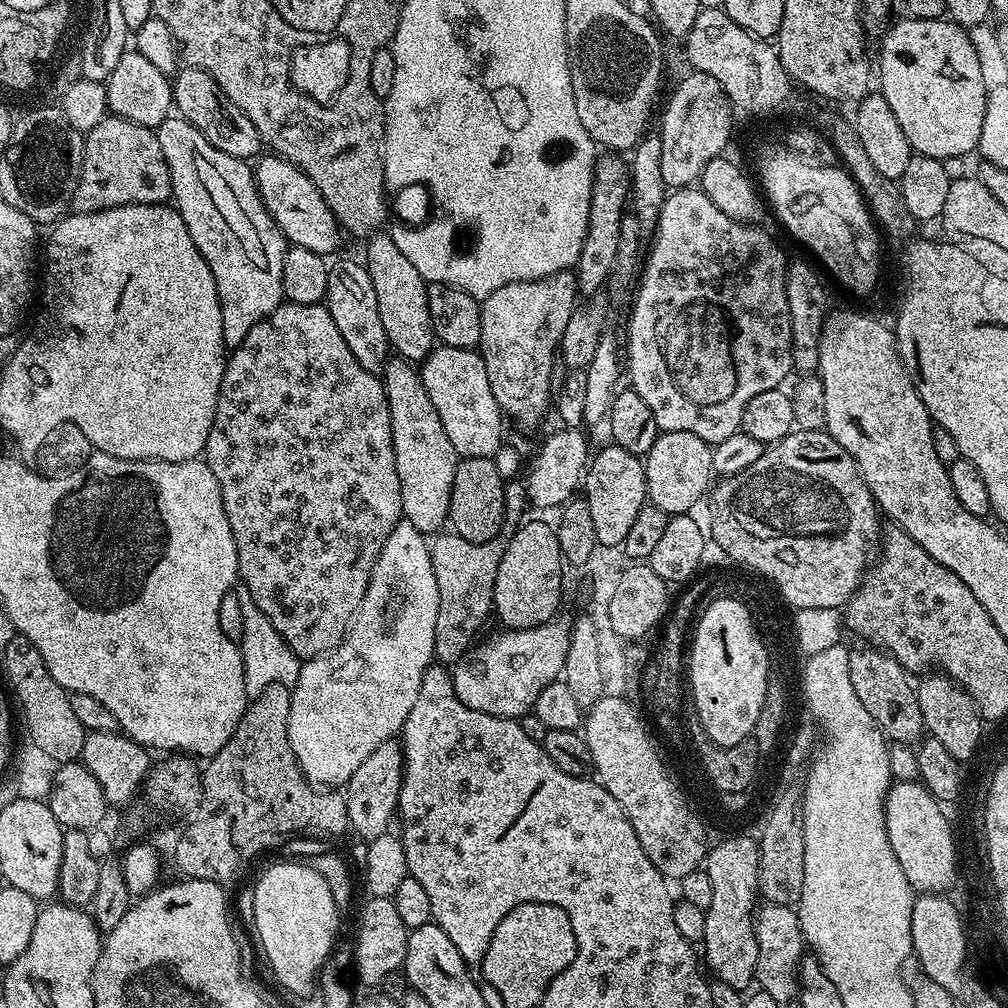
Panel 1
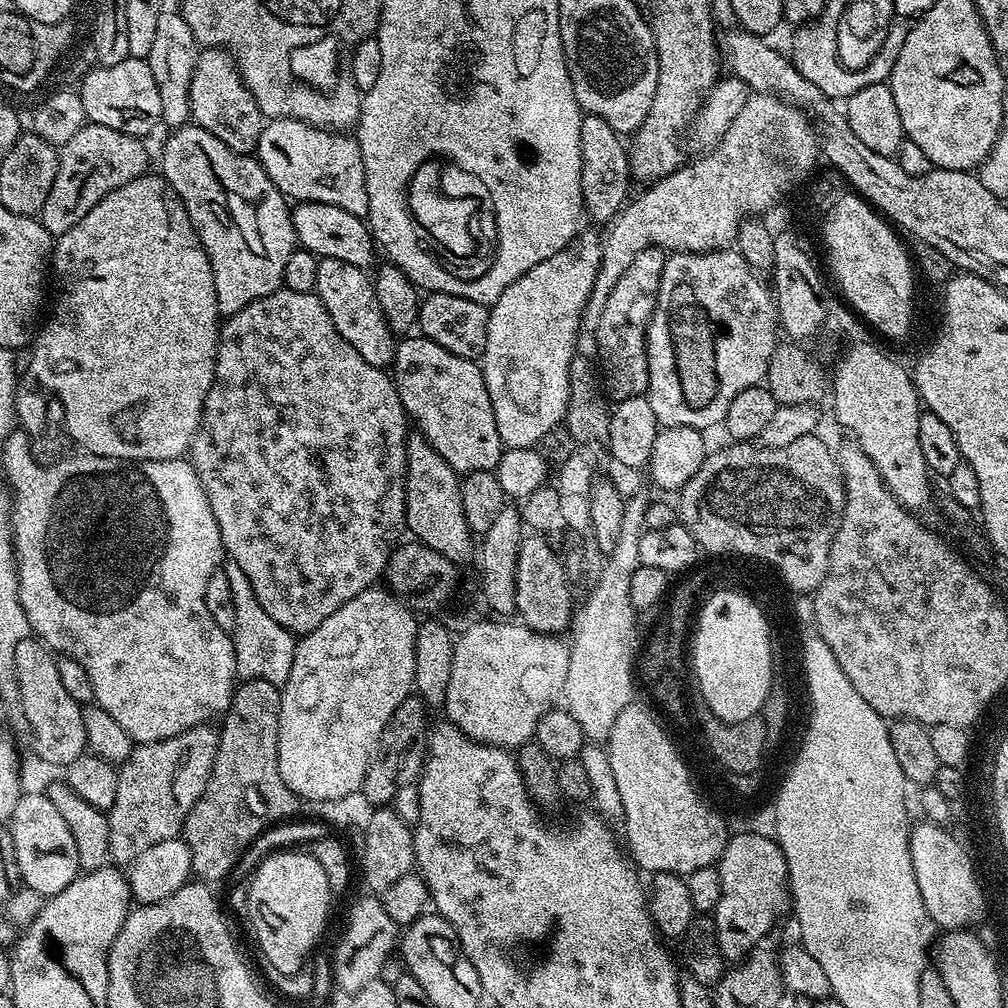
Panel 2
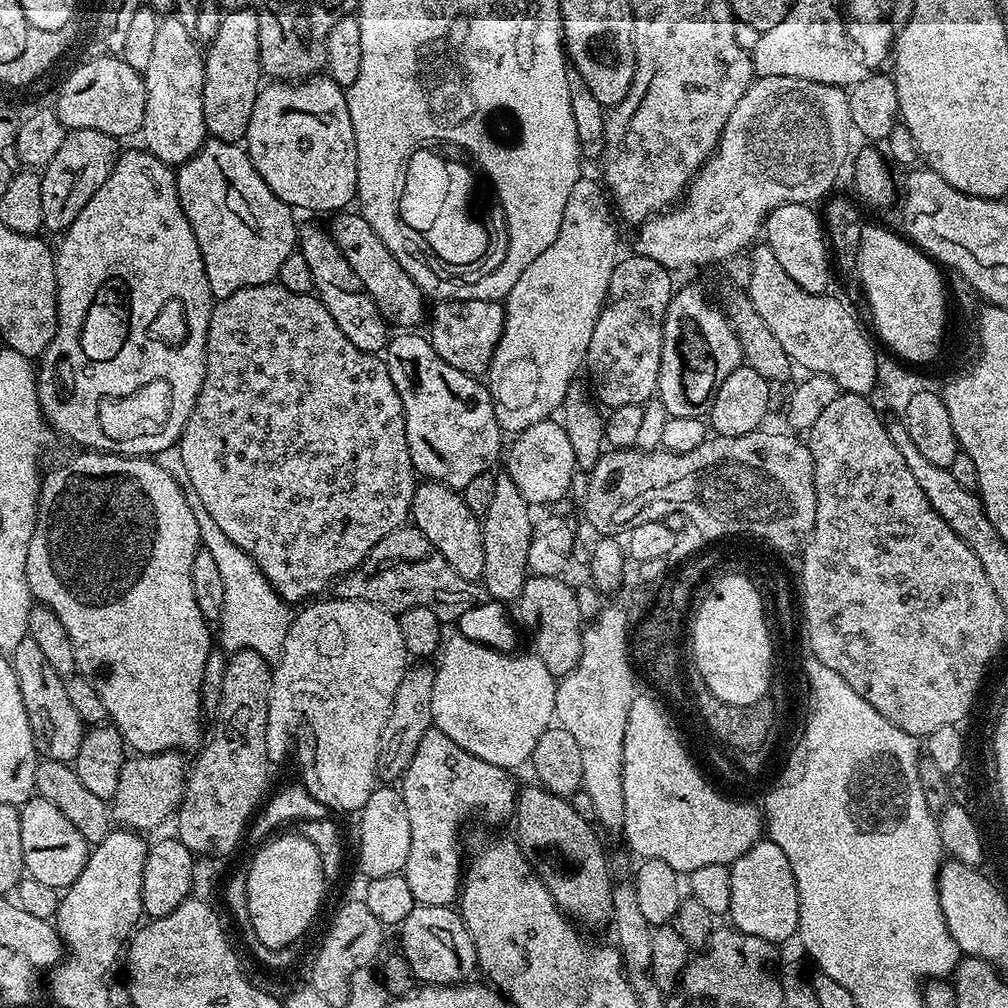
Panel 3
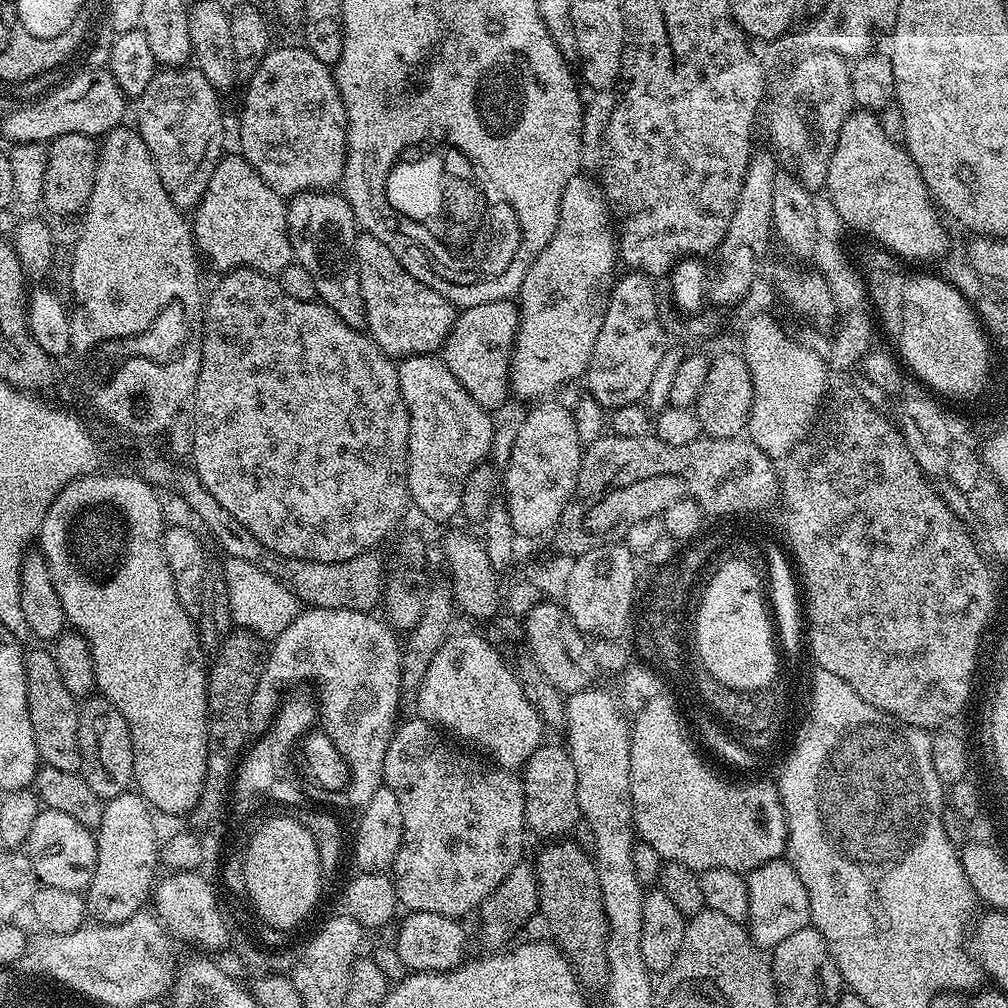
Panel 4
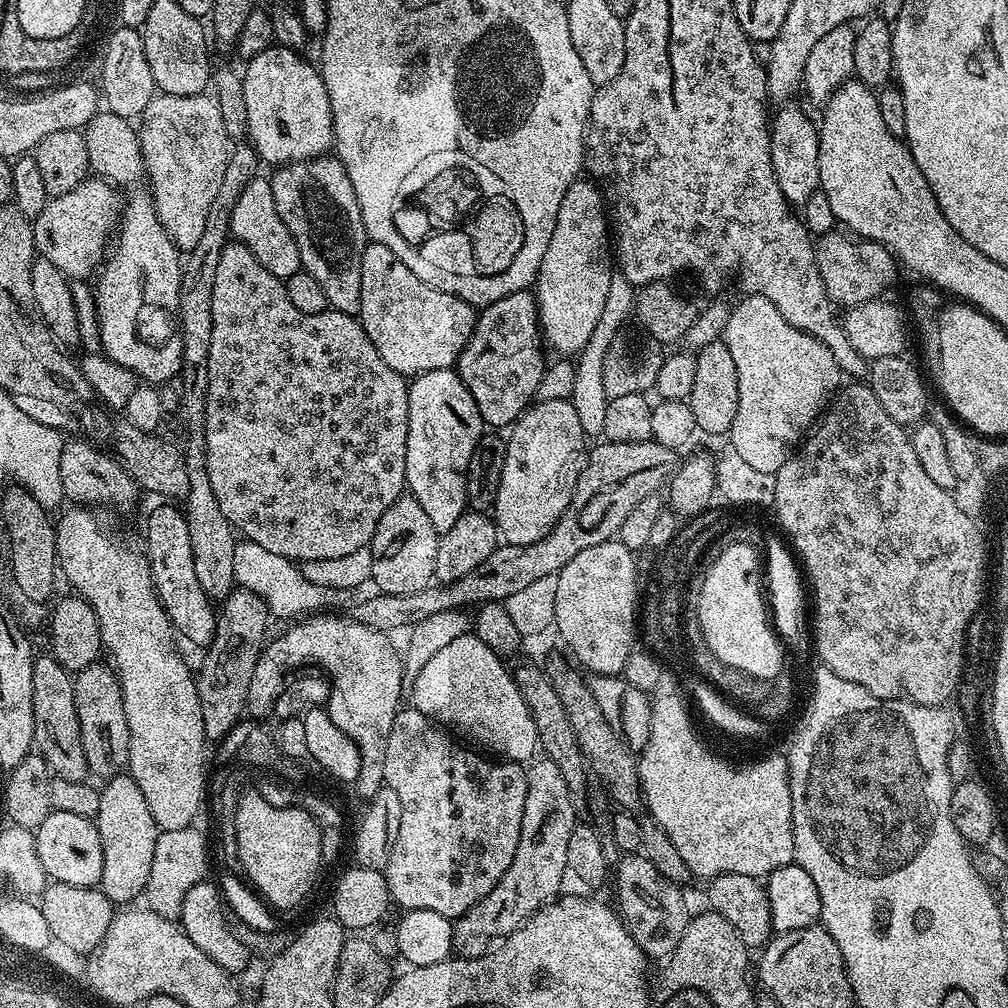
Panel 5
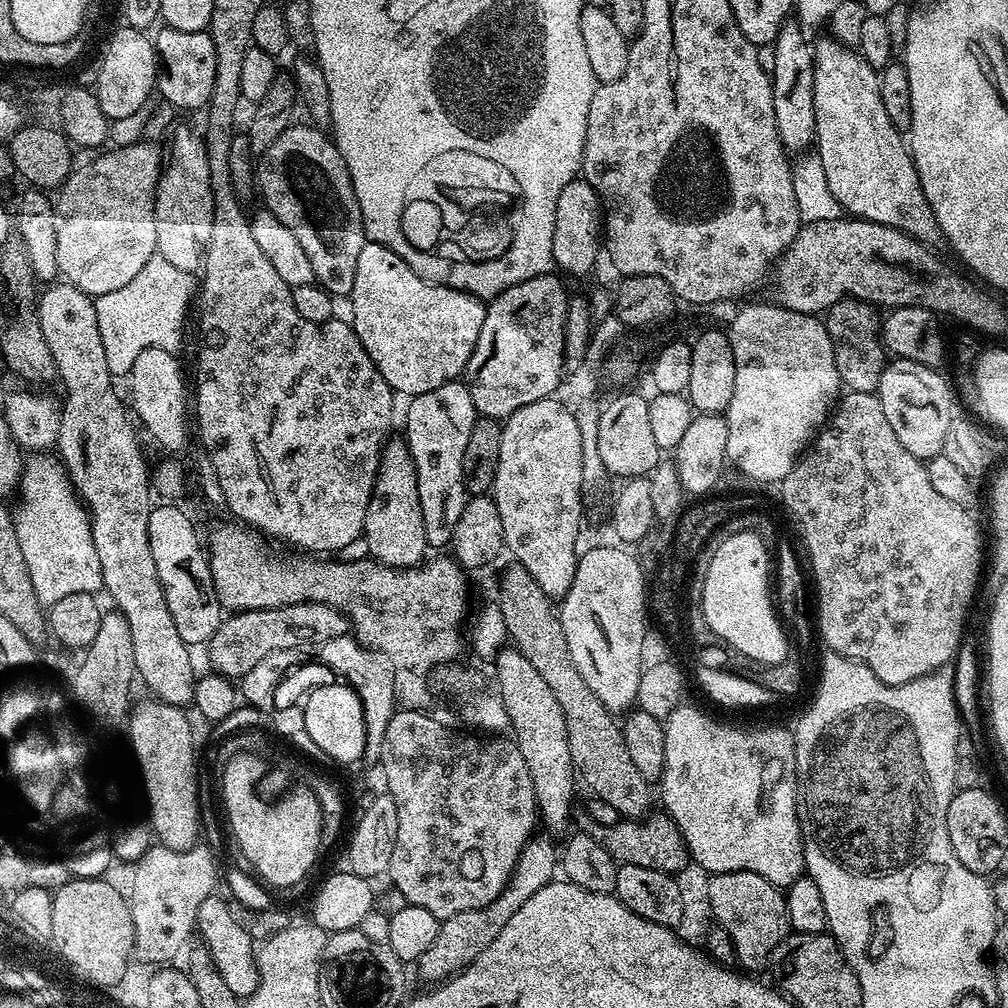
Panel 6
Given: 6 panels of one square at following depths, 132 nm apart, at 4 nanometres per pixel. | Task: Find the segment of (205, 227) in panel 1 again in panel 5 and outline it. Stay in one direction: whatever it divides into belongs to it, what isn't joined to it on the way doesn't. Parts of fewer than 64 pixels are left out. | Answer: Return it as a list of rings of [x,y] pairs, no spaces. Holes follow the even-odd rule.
[[[262,179],[252,180],[235,203],[230,232],[239,243],[245,244],[251,250],[254,258],[258,258],[258,262],[262,262],[262,266],[266,266],[270,274],[285,281],[292,272],[301,271],[300,251],[290,230],[286,230],[286,222],[278,218],[278,206],[274,206],[271,183]]]

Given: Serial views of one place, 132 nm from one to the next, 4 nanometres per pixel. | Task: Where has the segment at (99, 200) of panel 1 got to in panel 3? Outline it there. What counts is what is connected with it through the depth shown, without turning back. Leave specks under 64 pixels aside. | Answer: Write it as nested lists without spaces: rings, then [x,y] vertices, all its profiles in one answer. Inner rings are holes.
[[[74,129],[58,146],[58,154],[50,158],[40,176],[42,186],[42,222],[47,231],[63,234],[68,227],[82,214],[82,206],[94,198],[98,186],[110,178],[116,165],[116,157],[122,148],[118,146],[117,137],[106,134],[102,130]]]

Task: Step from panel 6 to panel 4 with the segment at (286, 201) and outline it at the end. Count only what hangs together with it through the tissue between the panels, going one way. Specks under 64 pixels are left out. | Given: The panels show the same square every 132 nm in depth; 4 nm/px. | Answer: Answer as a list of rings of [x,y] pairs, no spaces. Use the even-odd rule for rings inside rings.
[[[336,190],[300,192],[291,197],[287,205],[286,222],[295,263],[310,270],[320,303],[334,310],[334,314],[338,314],[338,318],[342,318],[346,326],[367,329],[366,306],[354,254],[358,225],[348,199]]]

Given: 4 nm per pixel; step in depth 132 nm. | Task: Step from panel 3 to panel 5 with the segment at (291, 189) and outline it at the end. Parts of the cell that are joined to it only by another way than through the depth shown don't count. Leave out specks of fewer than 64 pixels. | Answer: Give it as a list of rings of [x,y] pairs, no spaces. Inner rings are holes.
[[[273,46],[262,50],[262,54],[243,65],[242,77],[249,123],[247,139],[265,165],[283,166],[295,164],[298,160],[313,160],[316,156],[325,155],[333,147],[330,98],[326,94],[319,67],[313,61],[311,64],[310,61],[303,60],[304,58],[301,53],[289,48]]]

